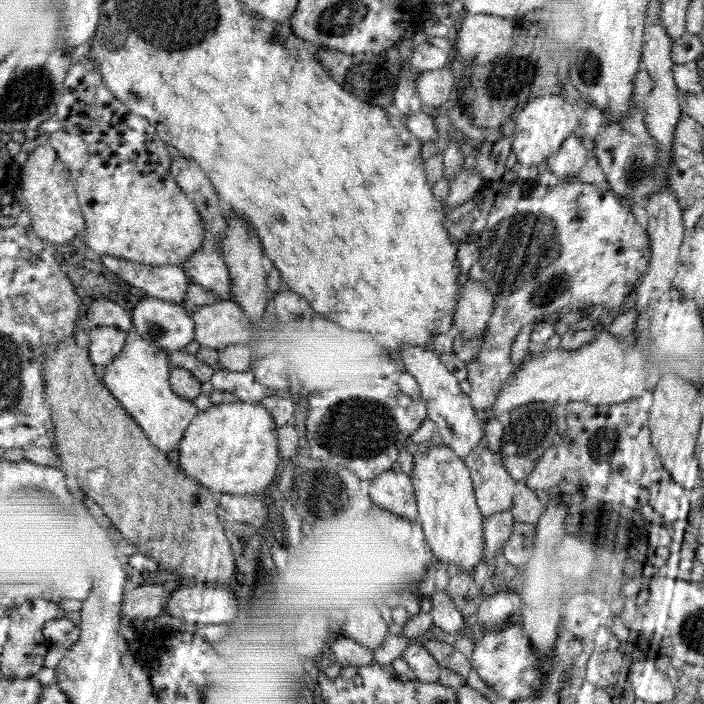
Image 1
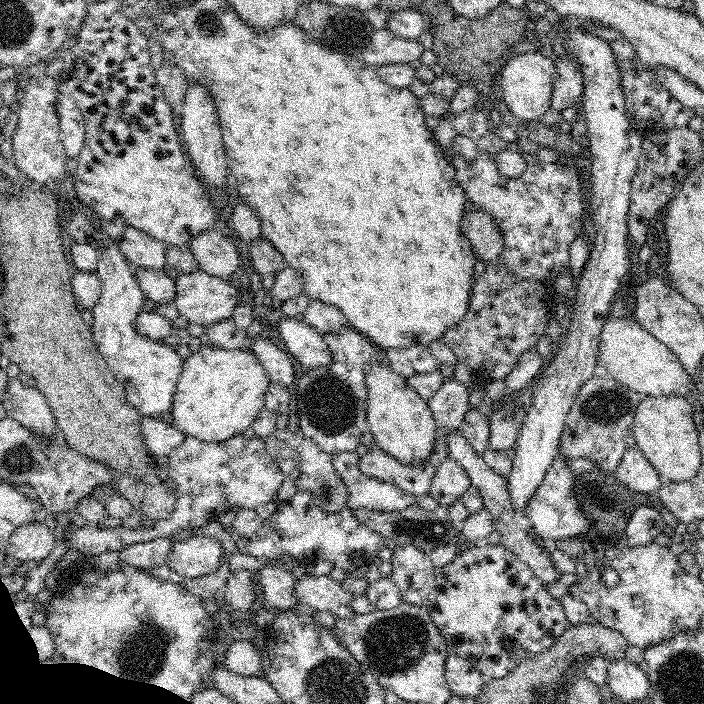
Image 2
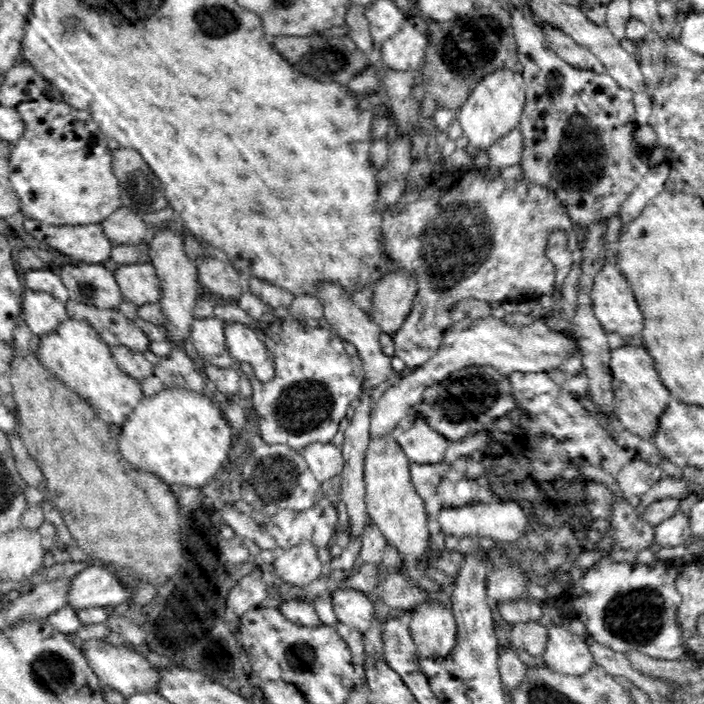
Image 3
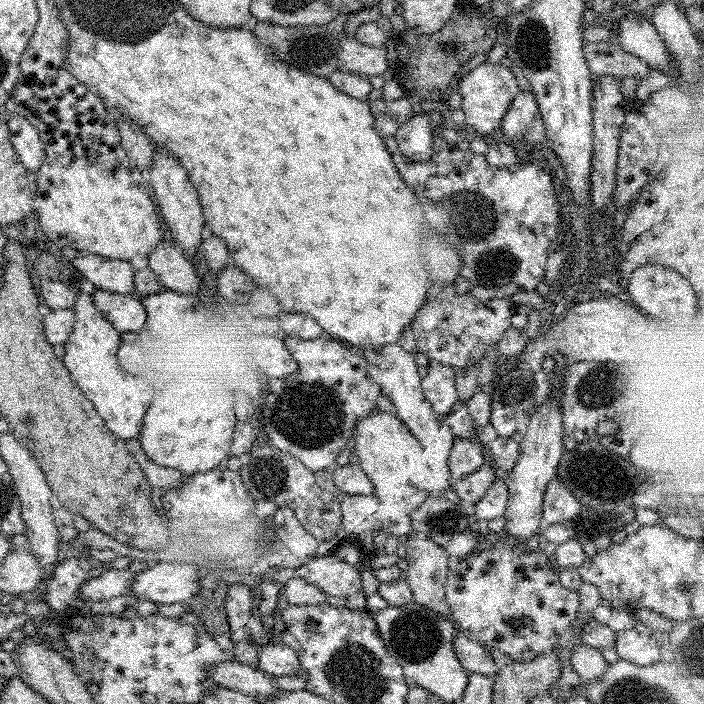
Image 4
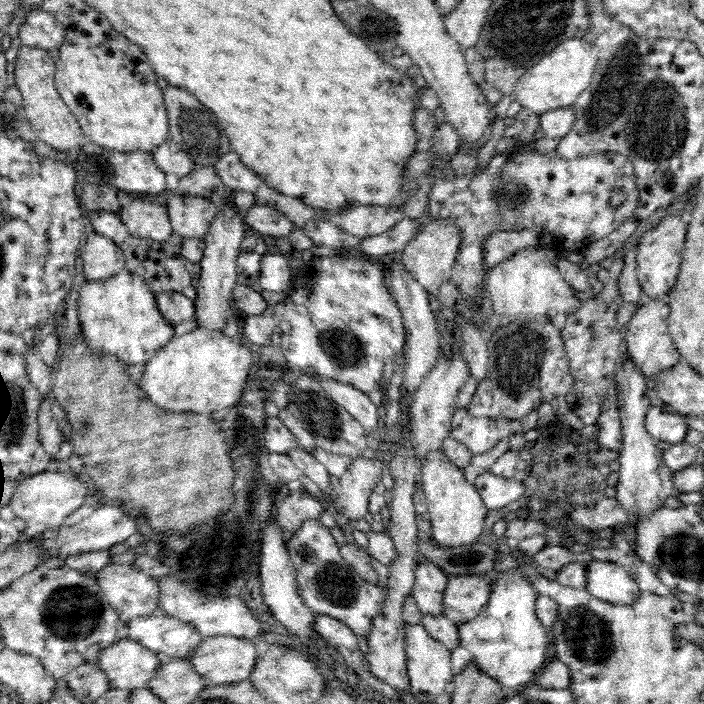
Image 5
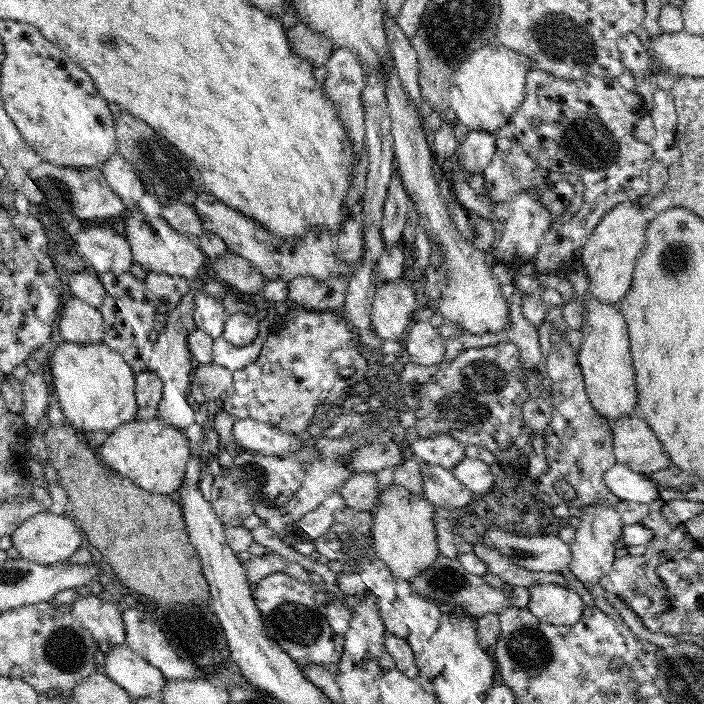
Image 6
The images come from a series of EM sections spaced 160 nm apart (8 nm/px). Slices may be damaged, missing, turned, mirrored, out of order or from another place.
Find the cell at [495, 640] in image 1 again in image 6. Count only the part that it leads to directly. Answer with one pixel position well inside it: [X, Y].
[415, 618]

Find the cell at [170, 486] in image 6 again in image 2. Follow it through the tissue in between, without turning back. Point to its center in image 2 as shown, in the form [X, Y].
[219, 392]

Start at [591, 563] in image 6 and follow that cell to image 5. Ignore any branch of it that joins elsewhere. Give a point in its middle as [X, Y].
[645, 480]

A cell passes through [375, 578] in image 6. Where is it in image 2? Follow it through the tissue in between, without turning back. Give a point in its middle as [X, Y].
[464, 679]

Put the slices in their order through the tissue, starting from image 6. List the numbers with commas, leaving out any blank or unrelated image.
6, 5, 3, 1, 4, 2

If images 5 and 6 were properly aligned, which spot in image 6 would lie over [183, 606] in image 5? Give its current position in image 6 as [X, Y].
[169, 655]

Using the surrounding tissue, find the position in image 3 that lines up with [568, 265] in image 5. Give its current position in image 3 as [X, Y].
[511, 311]

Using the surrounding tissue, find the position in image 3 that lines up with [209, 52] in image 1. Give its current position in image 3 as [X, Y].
[169, 42]

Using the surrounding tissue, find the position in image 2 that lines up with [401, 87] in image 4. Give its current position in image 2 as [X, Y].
[437, 76]

